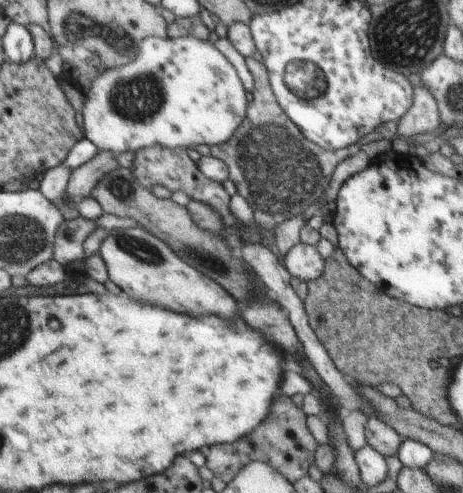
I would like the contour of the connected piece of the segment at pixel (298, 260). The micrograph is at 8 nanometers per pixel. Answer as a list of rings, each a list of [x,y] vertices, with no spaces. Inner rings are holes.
[[[300,242],[284,256],[284,267],[291,276],[308,282],[322,276],[324,260],[314,246]]]

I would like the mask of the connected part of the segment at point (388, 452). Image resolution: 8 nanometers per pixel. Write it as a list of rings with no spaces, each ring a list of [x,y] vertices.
[[[369,418],[365,424],[366,442],[382,457],[396,456],[403,442],[392,426],[381,422],[379,419]]]

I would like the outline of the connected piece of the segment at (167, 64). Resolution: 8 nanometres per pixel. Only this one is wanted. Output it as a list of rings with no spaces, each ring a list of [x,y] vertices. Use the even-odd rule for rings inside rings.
[[[193,35],[178,38],[150,36],[140,42],[136,57],[128,64],[114,65],[96,74],[82,108],[84,137],[98,151],[138,152],[155,145],[165,150],[194,149],[198,145],[226,143],[242,125],[248,110],[247,91],[244,89],[232,62],[210,40]]]

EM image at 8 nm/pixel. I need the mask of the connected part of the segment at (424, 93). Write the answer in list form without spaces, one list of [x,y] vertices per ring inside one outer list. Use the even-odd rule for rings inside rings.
[[[422,82],[414,89],[411,108],[398,121],[398,136],[414,136],[434,132],[442,127],[438,102]]]

